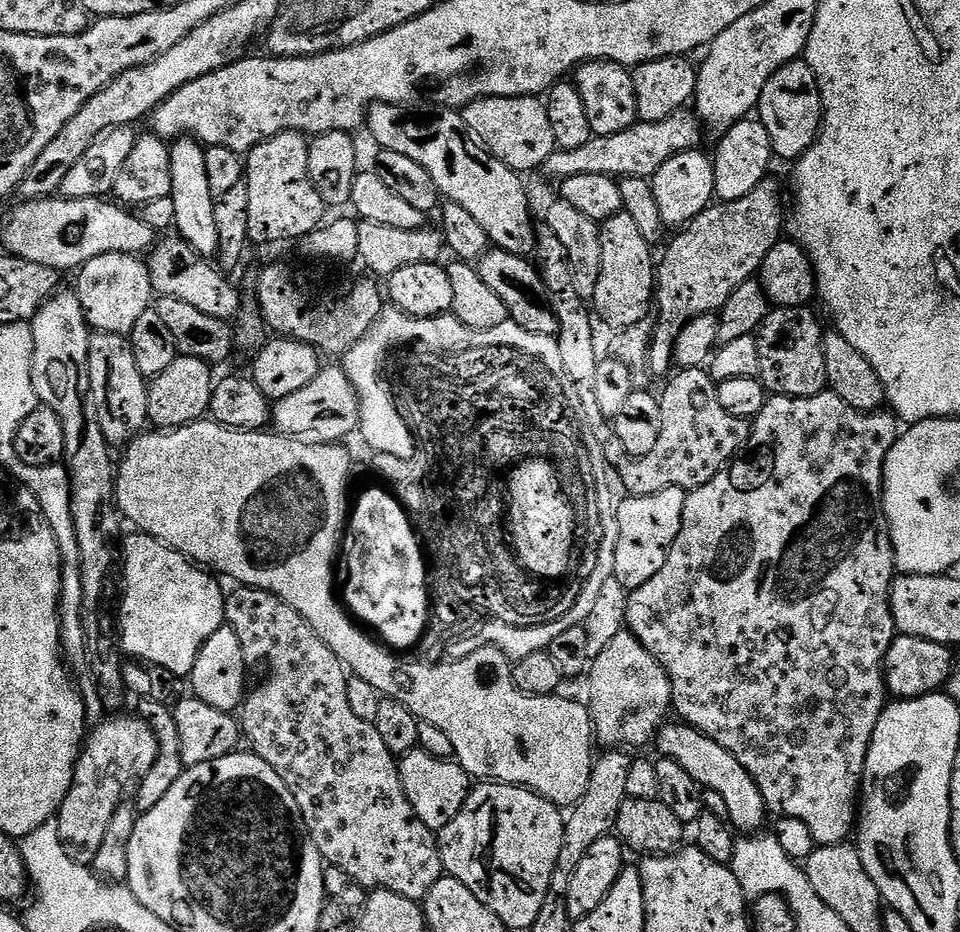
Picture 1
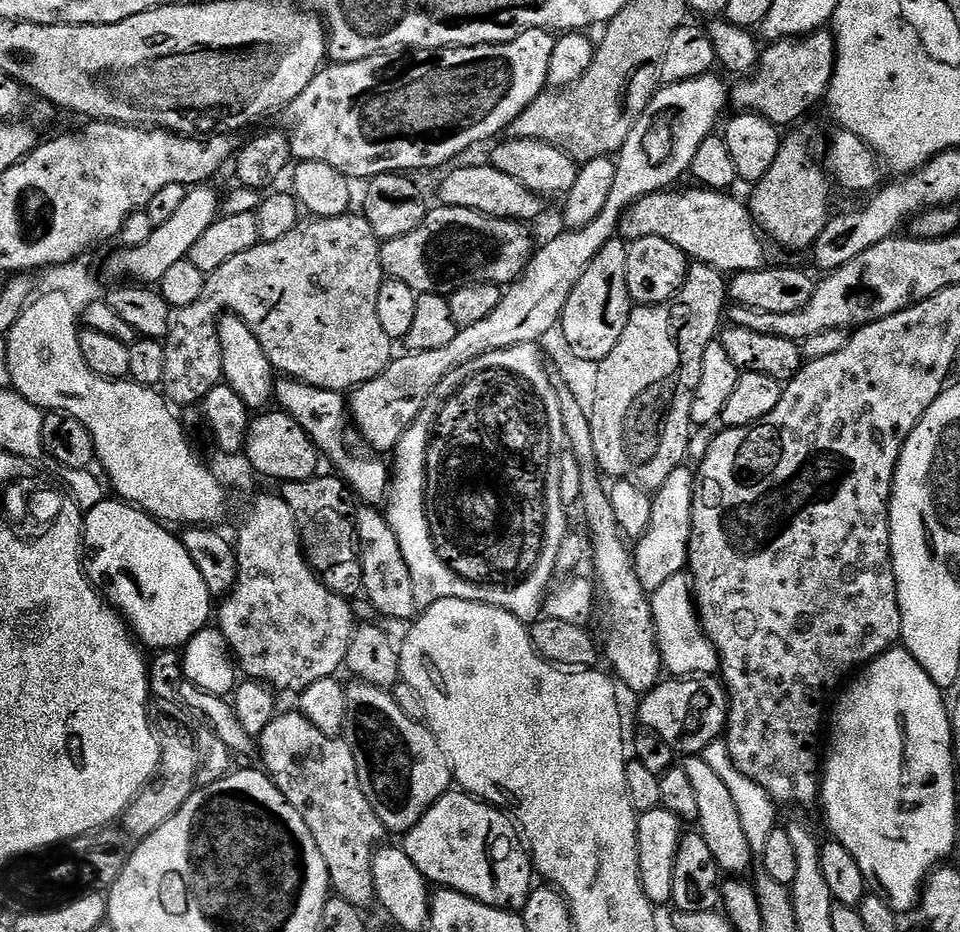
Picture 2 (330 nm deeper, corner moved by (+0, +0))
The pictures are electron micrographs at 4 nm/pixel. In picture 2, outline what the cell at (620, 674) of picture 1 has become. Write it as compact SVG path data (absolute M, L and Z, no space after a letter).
M684 574L670 578L651 593L650 599L656 627L656 647L660 650L663 667L667 671L669 668L672 671L669 673L676 678L715 677L720 666L720 655L700 626L691 579Z

